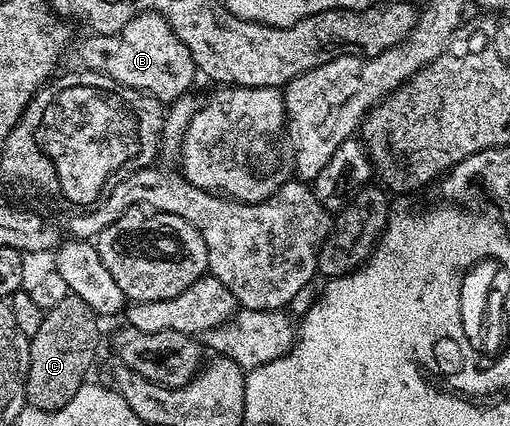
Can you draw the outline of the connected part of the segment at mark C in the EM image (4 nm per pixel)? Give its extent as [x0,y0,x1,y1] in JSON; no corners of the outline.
[27,293,99,410]

